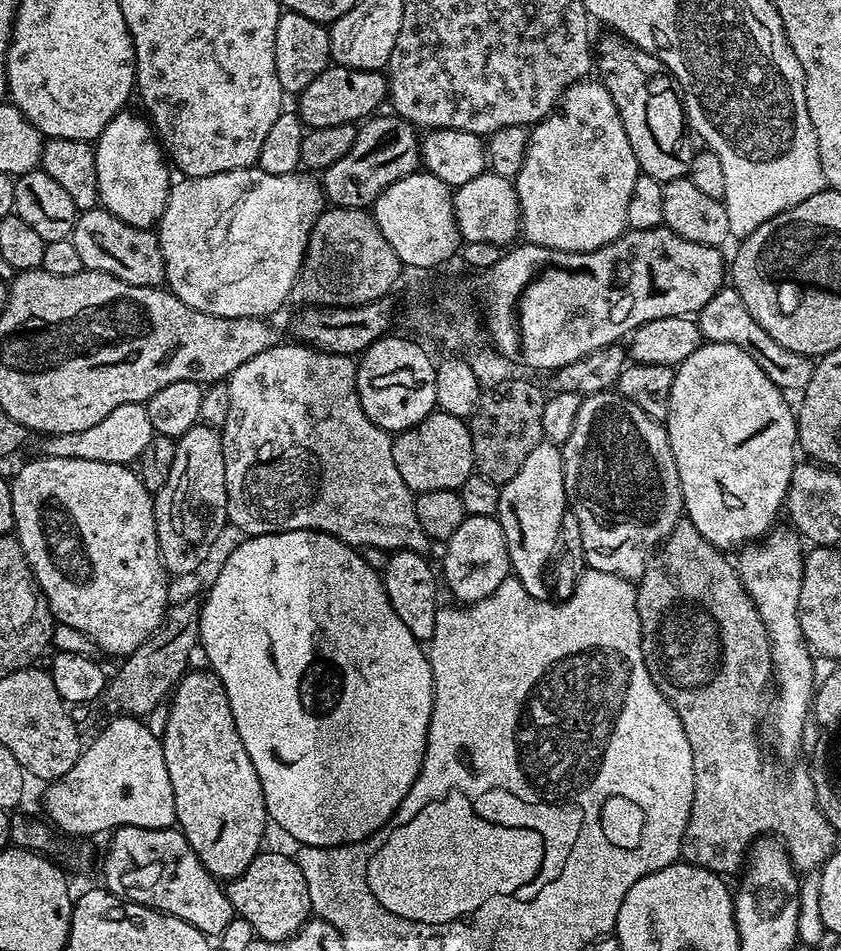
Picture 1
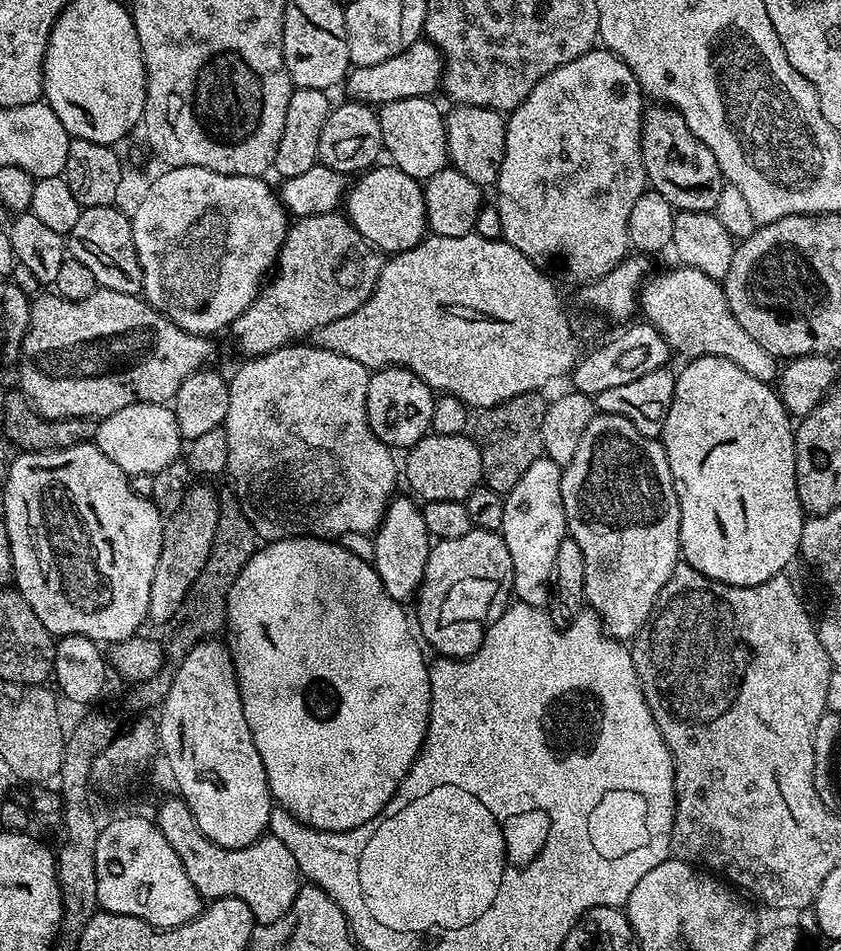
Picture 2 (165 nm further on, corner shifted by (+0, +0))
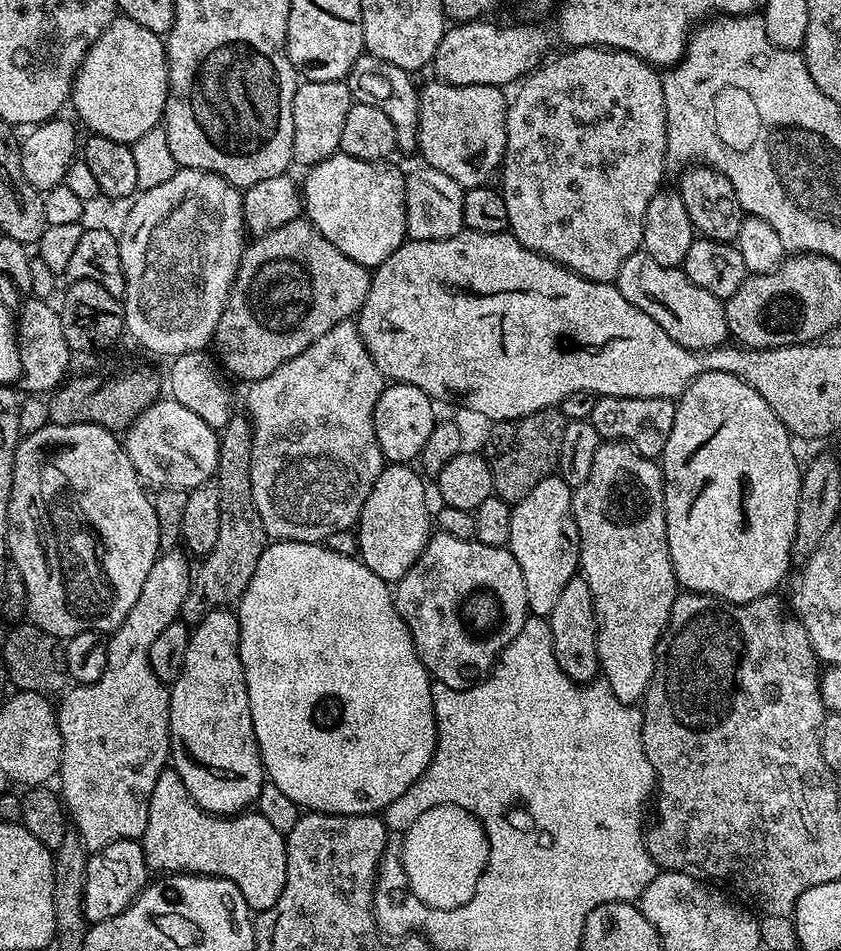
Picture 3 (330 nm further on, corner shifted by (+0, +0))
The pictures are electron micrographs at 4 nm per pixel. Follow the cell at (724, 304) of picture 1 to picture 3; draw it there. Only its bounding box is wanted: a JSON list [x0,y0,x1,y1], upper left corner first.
[614,251,729,352]

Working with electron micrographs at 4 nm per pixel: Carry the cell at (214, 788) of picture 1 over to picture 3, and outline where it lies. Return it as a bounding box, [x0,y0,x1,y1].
[168,608,266,816]

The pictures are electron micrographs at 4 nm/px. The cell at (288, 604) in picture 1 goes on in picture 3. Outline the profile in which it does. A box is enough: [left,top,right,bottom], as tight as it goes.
[238,540,436,816]

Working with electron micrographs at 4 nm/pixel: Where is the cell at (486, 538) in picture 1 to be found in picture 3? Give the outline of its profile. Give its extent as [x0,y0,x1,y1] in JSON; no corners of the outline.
[394,531,530,688]

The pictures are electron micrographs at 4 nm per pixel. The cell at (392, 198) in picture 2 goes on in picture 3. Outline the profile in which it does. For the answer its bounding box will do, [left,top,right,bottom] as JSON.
[302,154,406,270]

